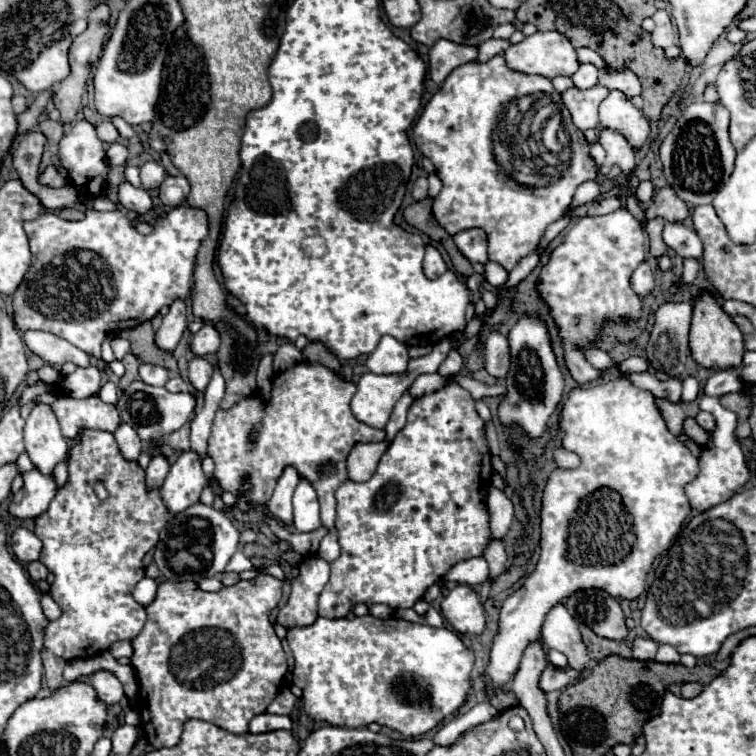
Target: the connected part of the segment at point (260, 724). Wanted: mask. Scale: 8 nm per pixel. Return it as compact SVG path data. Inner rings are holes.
M258 714L250 722L250 732L252 734L262 734L262 732L272 732L272 730L290 730L292 720L288 716L278 716L278 714Z

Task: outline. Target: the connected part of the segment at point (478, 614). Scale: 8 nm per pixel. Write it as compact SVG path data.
M458 584L456 588L452 588L450 594L444 596L440 610L456 632L466 636L476 636L484 632L486 612L480 604L478 594L470 586Z

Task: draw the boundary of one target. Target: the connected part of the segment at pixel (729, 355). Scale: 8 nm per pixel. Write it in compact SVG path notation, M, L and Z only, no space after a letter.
M702 294L694 304L692 326L690 326L690 352L692 358L706 370L730 370L742 366L742 356L744 356L742 334L738 326L732 322L732 318L722 312L714 296L710 294Z

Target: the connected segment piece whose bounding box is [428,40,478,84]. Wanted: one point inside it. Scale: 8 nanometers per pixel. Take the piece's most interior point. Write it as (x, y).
(444, 57)

